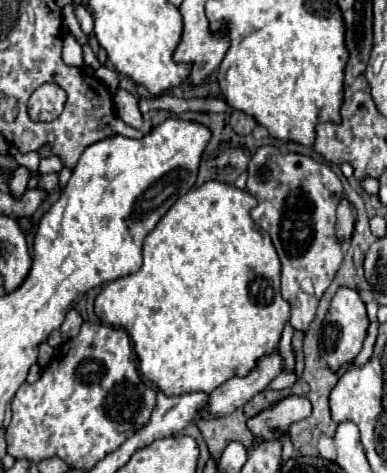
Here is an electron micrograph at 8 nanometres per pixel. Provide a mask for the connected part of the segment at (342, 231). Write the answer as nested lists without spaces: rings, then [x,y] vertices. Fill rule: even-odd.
[[[343,198],[337,206],[337,238],[339,242],[345,242],[353,234],[353,224],[355,224],[355,214],[347,198]]]

